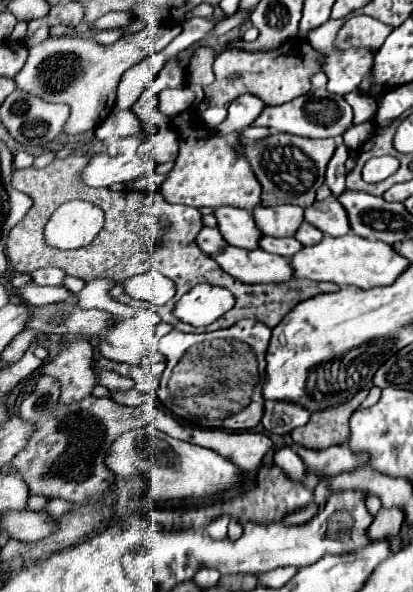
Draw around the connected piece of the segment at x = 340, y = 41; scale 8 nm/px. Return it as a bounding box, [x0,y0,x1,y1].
[334,16,392,54]

